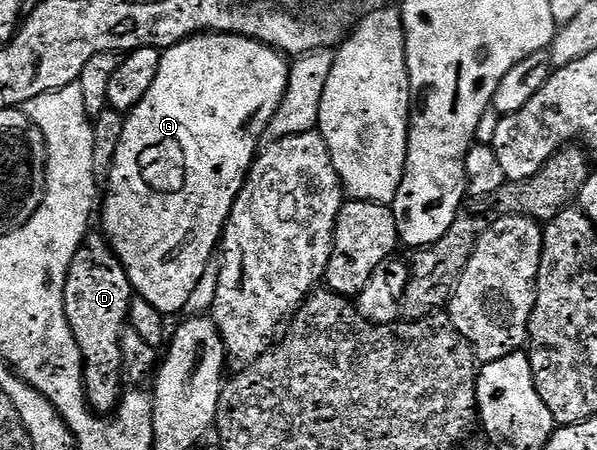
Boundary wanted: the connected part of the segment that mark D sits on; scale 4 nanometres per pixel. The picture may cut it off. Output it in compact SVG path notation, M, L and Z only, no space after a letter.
M89 233L83 239L77 253L73 253L73 261L69 265L65 277L63 304L65 305L65 317L69 321L69 329L81 349L83 388L87 394L87 404L96 413L114 412L118 408L121 396L125 391L125 376L123 374L123 362L121 361L121 349L119 348L119 337L123 328L128 326L127 314L132 298L133 288L127 276L127 270L123 267L123 262L115 256L115 250L102 234Z

